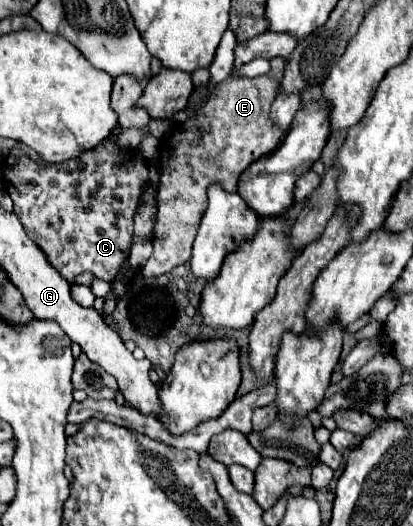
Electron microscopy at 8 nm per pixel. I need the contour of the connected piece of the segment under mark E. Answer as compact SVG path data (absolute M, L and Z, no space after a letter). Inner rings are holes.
M271 58L271 70L265 76L259 78L245 78L229 74L223 82L215 84L213 90L205 86L199 86L193 90L189 98L189 108L195 108L197 114L189 118L185 124L181 124L169 138L167 144L161 148L161 178L159 178L159 190L157 190L157 220L155 220L155 232L153 232L153 256L147 260L147 264L141 268L143 276L161 276L171 272L175 266L181 266L191 256L191 246L199 230L201 216L207 208L207 188L213 184L223 186L227 192L237 192L237 180L239 176L263 154L275 150L283 138L283 132L275 128L269 120L269 108L275 100L277 86L283 76L283 58Z

